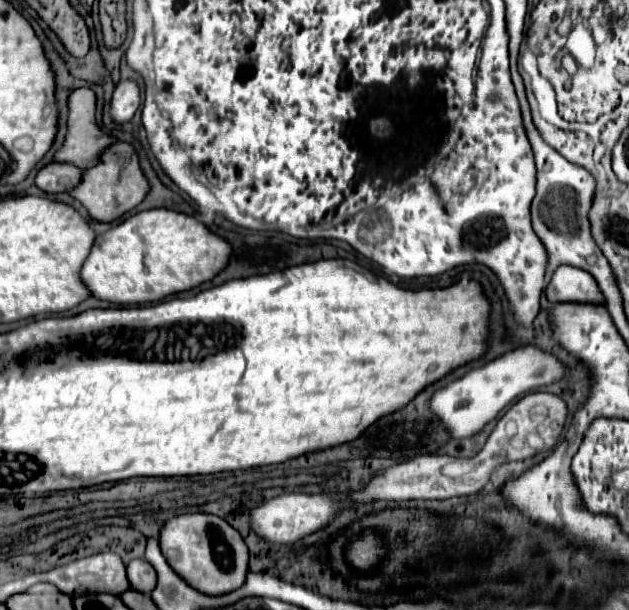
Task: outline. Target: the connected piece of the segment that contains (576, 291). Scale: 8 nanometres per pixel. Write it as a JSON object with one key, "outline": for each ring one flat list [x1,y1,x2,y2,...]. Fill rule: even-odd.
{"outline":[[560,265,556,267,548,287,546,297,550,303,580,301,580,303,604,303,604,297,590,273,578,267]]}

